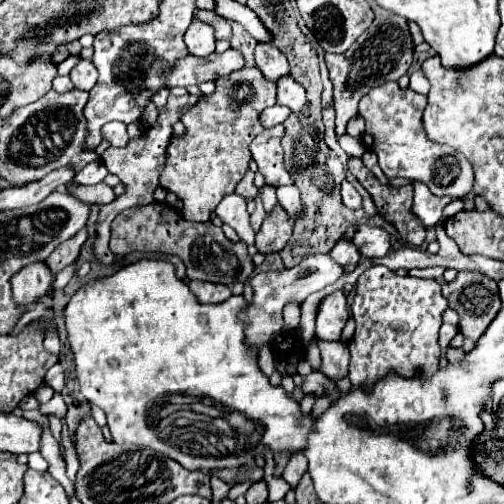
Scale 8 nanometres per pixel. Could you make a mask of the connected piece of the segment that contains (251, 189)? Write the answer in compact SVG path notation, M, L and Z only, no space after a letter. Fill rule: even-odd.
M248 171L244 175L244 179L238 183L236 193L242 195L242 197L246 197L246 199L256 199L260 195L260 189L254 185L254 173L252 171Z

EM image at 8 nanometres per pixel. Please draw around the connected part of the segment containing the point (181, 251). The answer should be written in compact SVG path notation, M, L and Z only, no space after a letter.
M150 203L144 207L132 207L120 213L112 221L112 239L110 249L116 257L130 255L132 251L162 251L178 255L186 265L188 279L212 281L232 285L236 281L246 283L254 273L256 265L246 251L246 243L232 243L226 239L224 231L216 227L212 221L192 223L186 221L176 207L168 203Z

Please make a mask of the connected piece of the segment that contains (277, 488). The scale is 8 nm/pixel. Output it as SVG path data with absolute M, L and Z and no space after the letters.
M268 449L264 452L264 458L266 461L264 467L264 480L268 483L268 501L276 501L276 499L284 499L284 495L292 489L282 477L274 477L272 470L274 470L274 460L272 459L274 454Z

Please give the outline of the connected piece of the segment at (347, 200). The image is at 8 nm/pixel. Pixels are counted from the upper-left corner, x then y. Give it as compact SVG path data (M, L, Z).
M348 181L342 183L342 201L348 209L362 209L362 197Z

